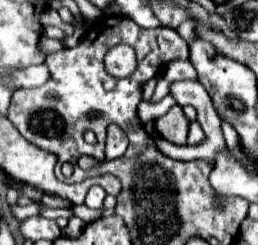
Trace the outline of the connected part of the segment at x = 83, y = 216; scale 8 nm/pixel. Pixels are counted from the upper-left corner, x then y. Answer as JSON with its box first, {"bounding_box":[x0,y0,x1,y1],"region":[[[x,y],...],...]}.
{"bounding_box":[71,205,103,223],"region":[[[71,205],[71,211],[73,211],[73,215],[79,217],[83,223],[91,223],[91,221],[95,221],[95,219],[99,219],[99,217],[103,215],[103,209],[93,211],[93,209],[89,209],[87,205]]]}

